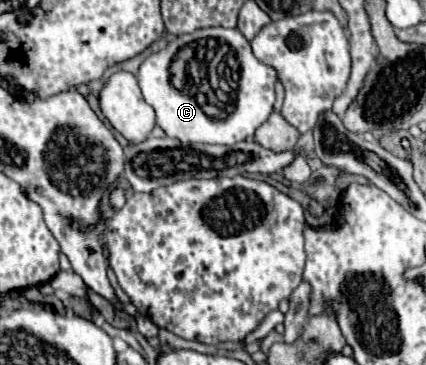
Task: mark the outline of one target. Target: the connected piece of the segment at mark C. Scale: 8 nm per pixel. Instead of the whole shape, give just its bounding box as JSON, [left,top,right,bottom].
[138,28,276,146]

